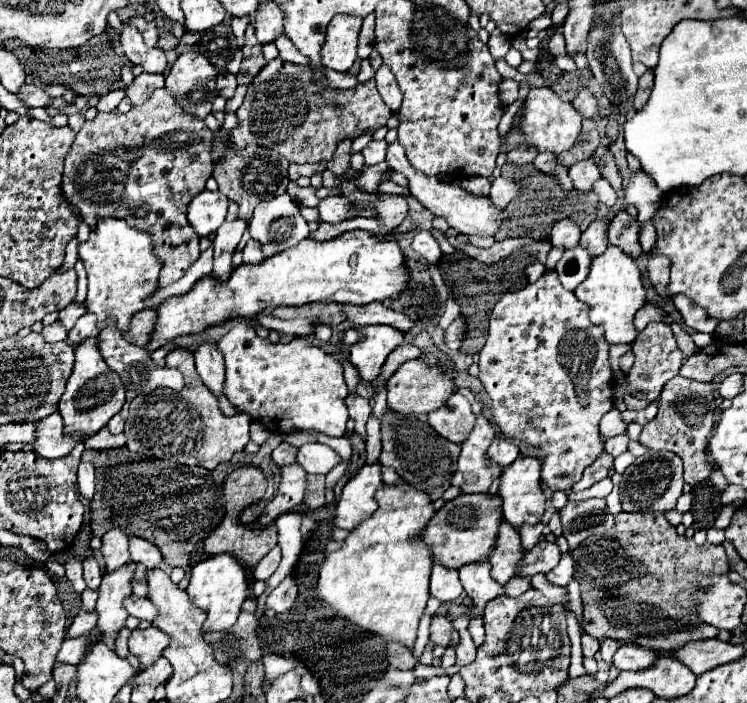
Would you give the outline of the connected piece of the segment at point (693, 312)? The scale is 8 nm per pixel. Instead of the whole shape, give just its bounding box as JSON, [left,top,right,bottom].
[672,295,718,333]

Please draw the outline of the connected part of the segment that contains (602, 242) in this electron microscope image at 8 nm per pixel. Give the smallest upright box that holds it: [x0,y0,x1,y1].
[582,219,610,257]

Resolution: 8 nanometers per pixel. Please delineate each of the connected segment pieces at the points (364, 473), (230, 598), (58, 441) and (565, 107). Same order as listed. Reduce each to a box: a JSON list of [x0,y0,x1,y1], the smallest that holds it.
[[334,463,380,531],[186,555,248,631],[34,413,86,459],[520,87,582,153]]

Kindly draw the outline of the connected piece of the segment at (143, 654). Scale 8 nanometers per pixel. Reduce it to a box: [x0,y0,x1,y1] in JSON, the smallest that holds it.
[128,627,168,669]

